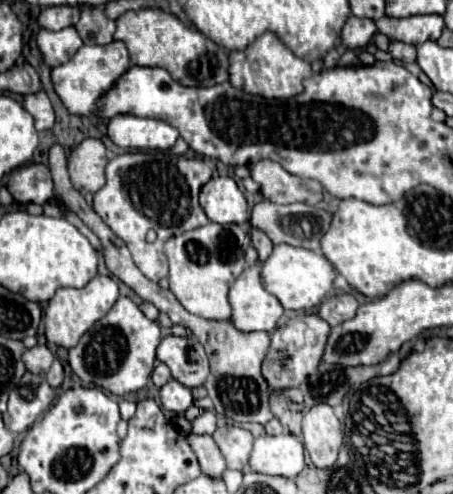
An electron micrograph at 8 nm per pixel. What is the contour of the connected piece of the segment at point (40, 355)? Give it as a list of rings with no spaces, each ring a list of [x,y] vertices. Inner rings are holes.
[[[35,345],[23,353],[23,361],[31,373],[45,375],[53,363],[53,353],[45,345]]]

